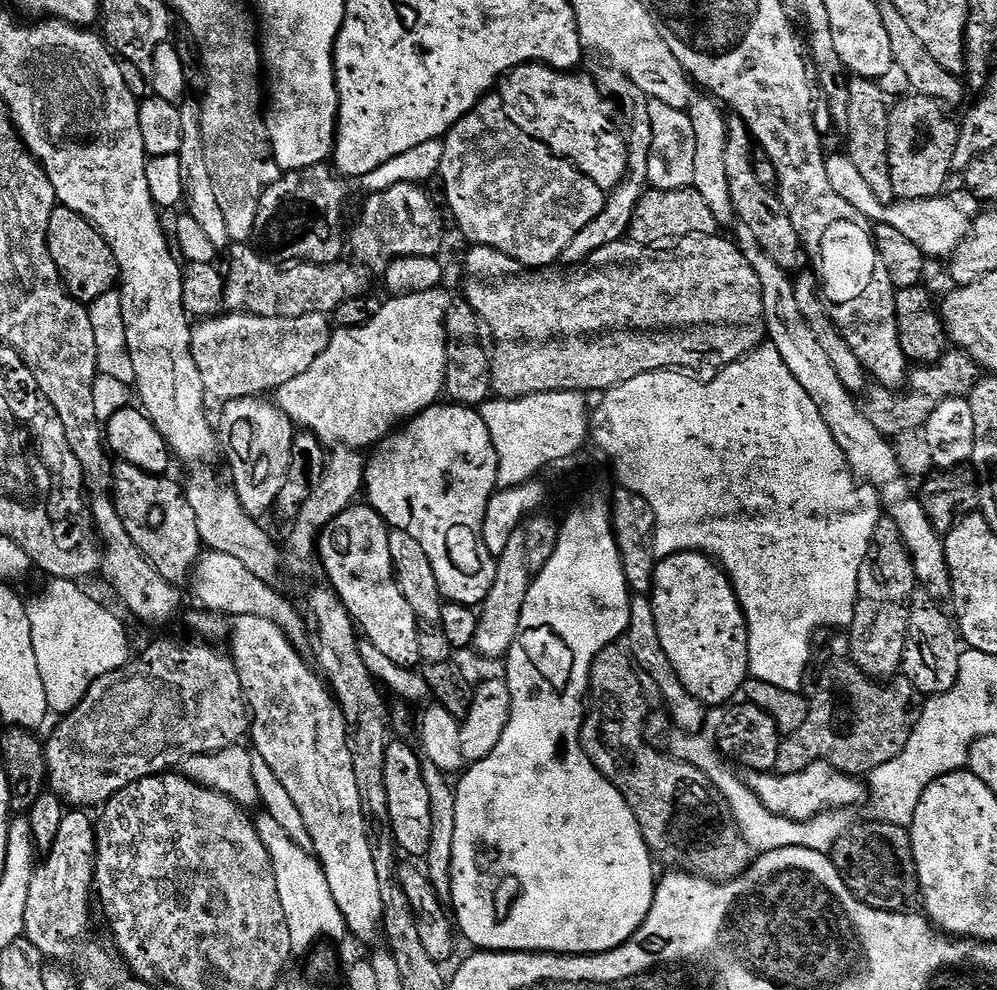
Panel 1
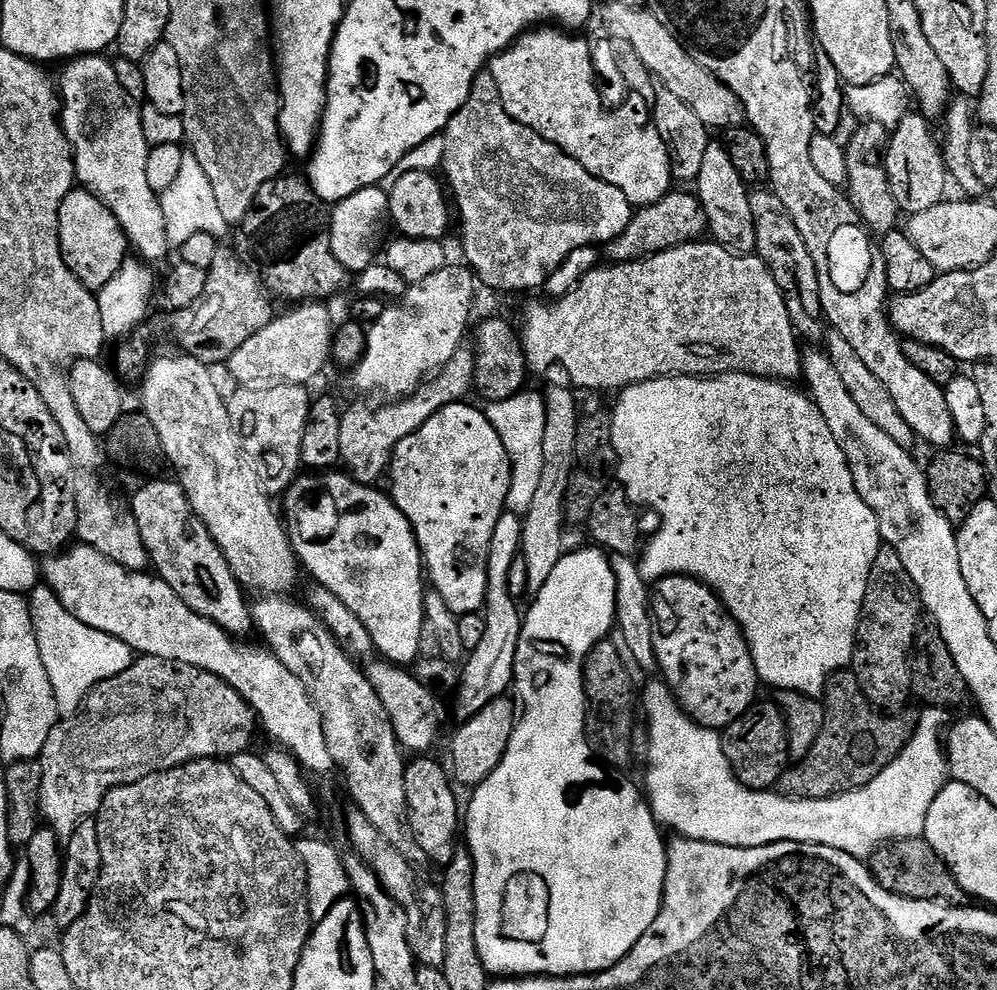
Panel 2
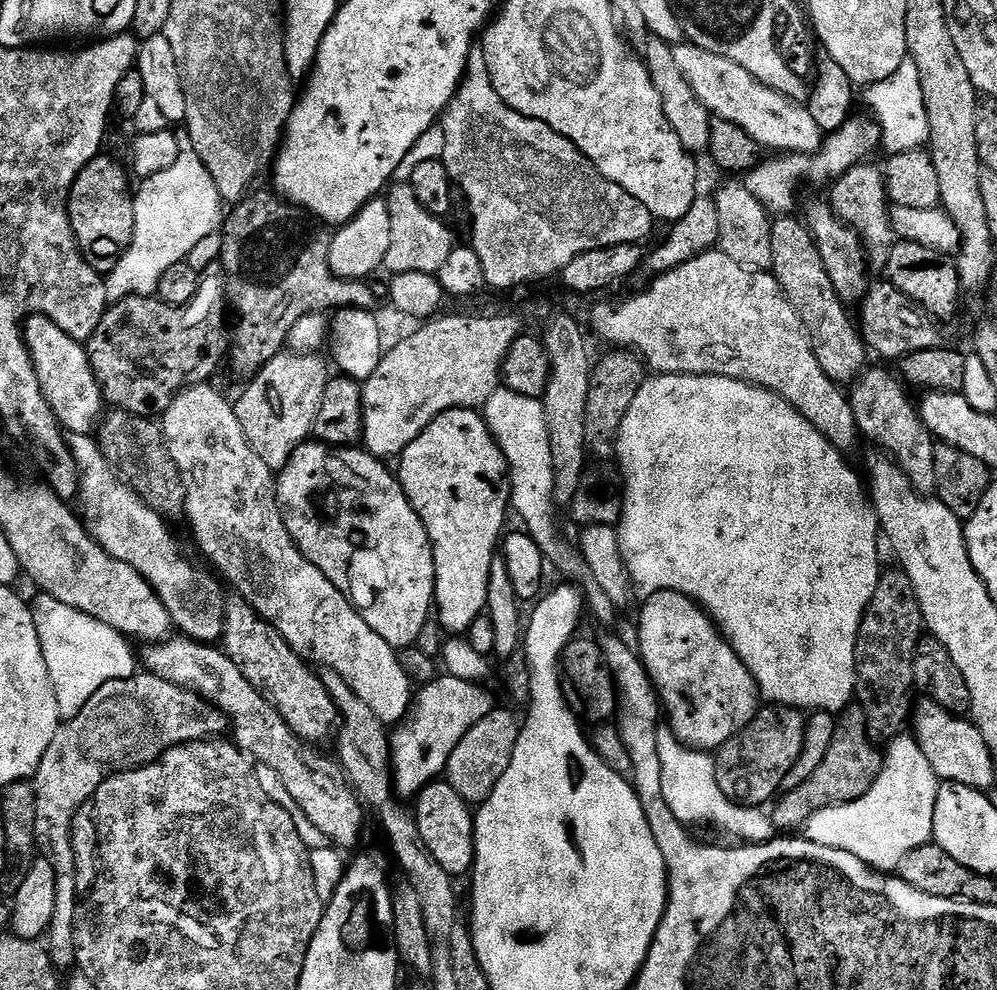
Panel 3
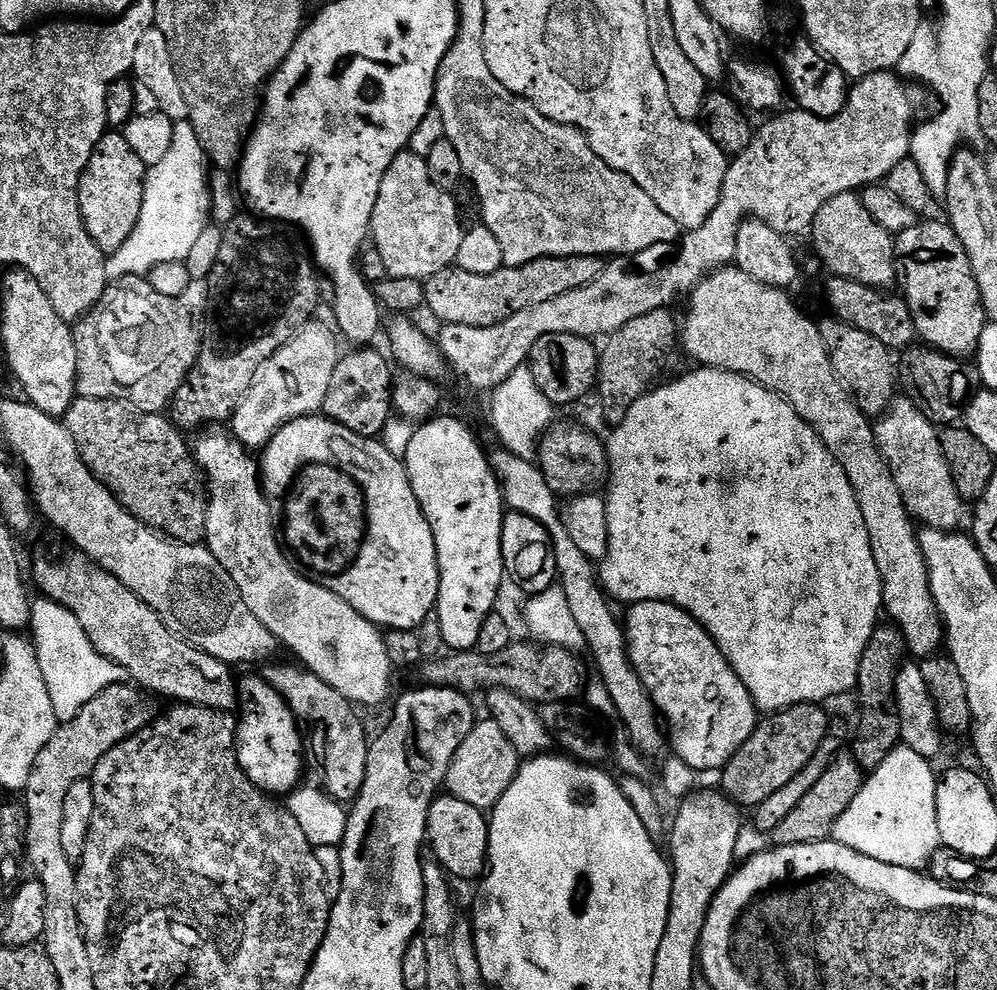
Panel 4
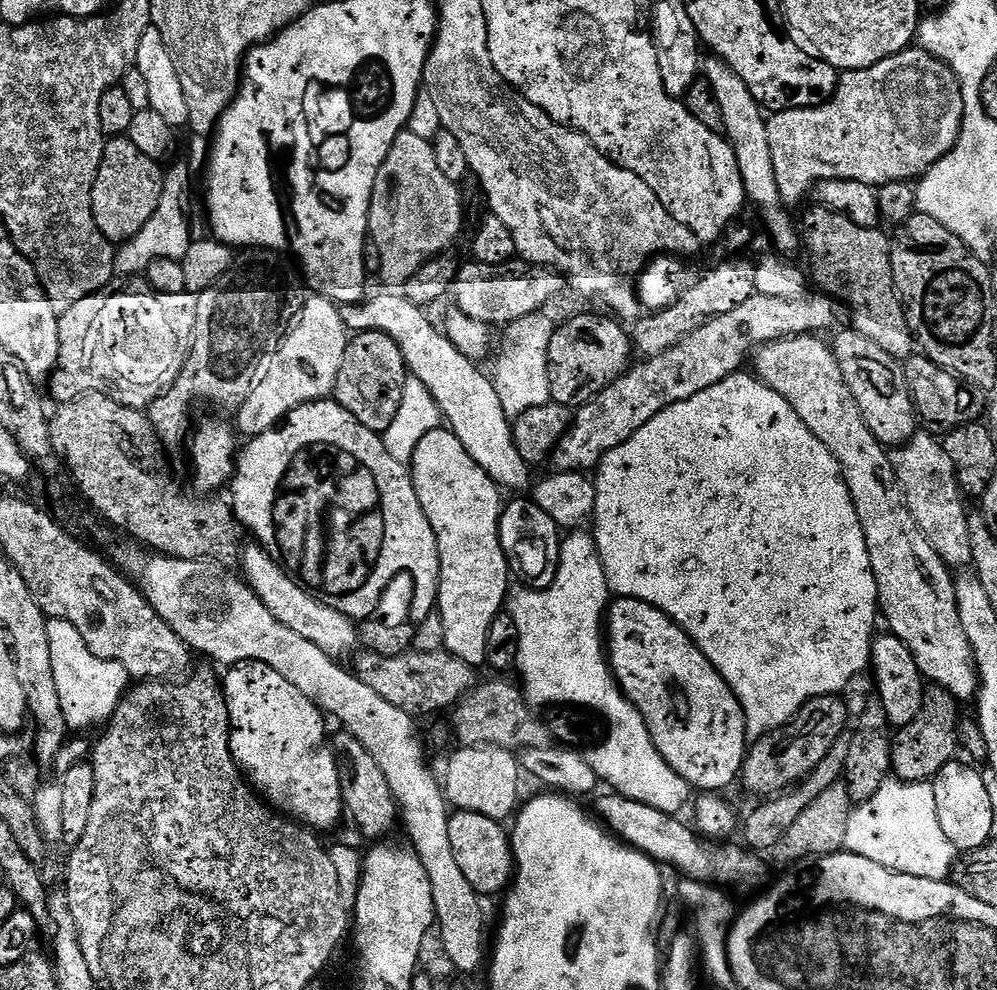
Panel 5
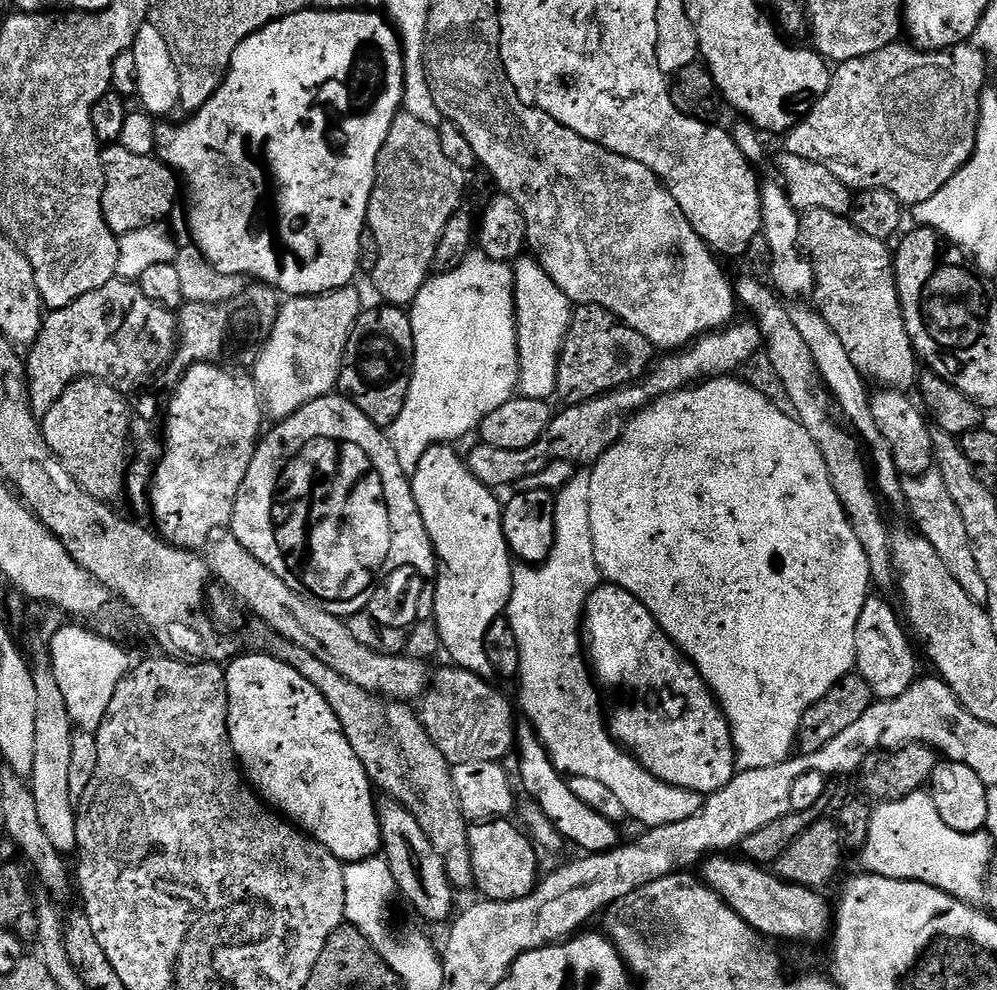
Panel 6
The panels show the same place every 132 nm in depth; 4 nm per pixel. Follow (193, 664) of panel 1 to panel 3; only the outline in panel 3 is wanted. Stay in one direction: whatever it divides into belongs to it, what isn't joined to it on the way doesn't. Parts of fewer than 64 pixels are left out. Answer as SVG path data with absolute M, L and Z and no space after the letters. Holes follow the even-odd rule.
M147 670L137 671L135 676L130 678L122 678L114 682L106 682L106 686L102 686L102 690L98 690L98 694L94 694L94 698L90 698L90 702L86 702L86 706L82 706L82 710L78 710L78 714L72 720L63 721L58 730L58 734L54 734L54 742L50 742L46 754L42 754L42 762L38 766L34 777L36 785L36 805L38 806L38 818L34 818L34 834L36 835L36 847L39 855L50 862L50 866L54 866L54 874L58 878L58 899L54 902L54 918L48 927L48 935L46 937L46 947L48 955L52 958L52 963L57 969L71 969L76 964L76 943L74 942L74 930L76 929L76 913L78 911L78 893L76 891L76 867L74 866L74 846L70 842L70 826L74 814L78 814L78 810L84 804L89 803L95 797L98 786L102 786L102 782L107 776L111 776L114 772L129 772L135 768L141 768L142 765L157 760L163 752L169 752L171 748L177 748L179 744L189 744L195 740L210 740L220 738L229 731L230 725L228 717L223 716L213 704L207 704L206 701L198 695L197 692L186 690L182 686L174 686L174 682L166 682L166 678L158 678L153 672Z

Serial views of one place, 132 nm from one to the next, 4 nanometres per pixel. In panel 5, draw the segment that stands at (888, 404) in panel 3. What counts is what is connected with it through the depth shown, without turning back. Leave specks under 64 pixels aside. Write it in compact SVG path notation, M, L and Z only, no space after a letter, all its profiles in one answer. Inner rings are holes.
M917 431L907 444L891 453L892 465L908 498L910 514L914 522L918 522L918 530L922 530L930 546L934 546L938 558L942 558L949 569L968 570L972 568L970 512L964 509L966 500L956 483L954 462L950 462L950 454L946 454L943 443L935 438L931 431Z

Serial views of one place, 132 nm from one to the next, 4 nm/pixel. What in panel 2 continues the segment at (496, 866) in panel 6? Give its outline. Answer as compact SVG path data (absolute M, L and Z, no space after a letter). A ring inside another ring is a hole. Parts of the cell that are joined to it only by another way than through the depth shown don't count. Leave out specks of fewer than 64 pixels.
M428 754L407 761L404 778L406 784L406 802L408 803L408 821L412 827L418 846L433 865L446 866L456 853L458 841L456 831L462 828L462 808L456 805L456 792L449 773Z

